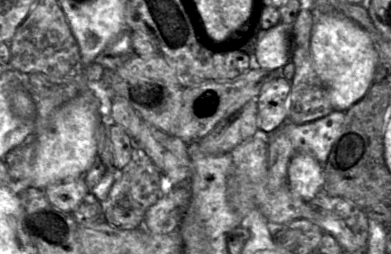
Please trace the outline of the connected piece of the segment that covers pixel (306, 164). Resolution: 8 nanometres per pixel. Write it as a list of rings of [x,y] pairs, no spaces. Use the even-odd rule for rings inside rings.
[[[294,153],[288,166],[287,178],[289,187],[304,199],[312,199],[323,191],[323,165],[309,153]]]

